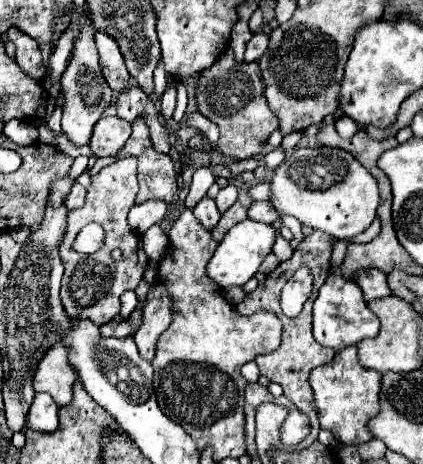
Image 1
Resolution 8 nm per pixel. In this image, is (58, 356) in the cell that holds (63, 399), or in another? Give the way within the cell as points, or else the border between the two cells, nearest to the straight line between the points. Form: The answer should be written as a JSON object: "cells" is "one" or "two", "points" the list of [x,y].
{"cells":"one","points":[[61,378]]}

